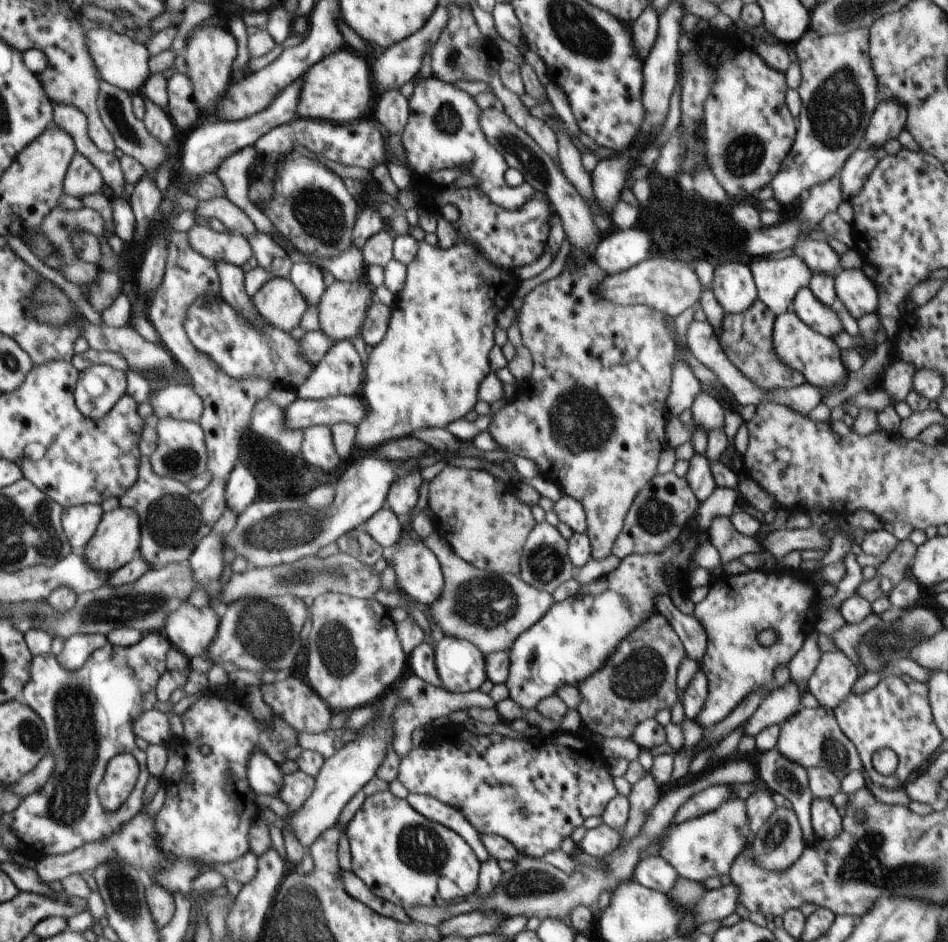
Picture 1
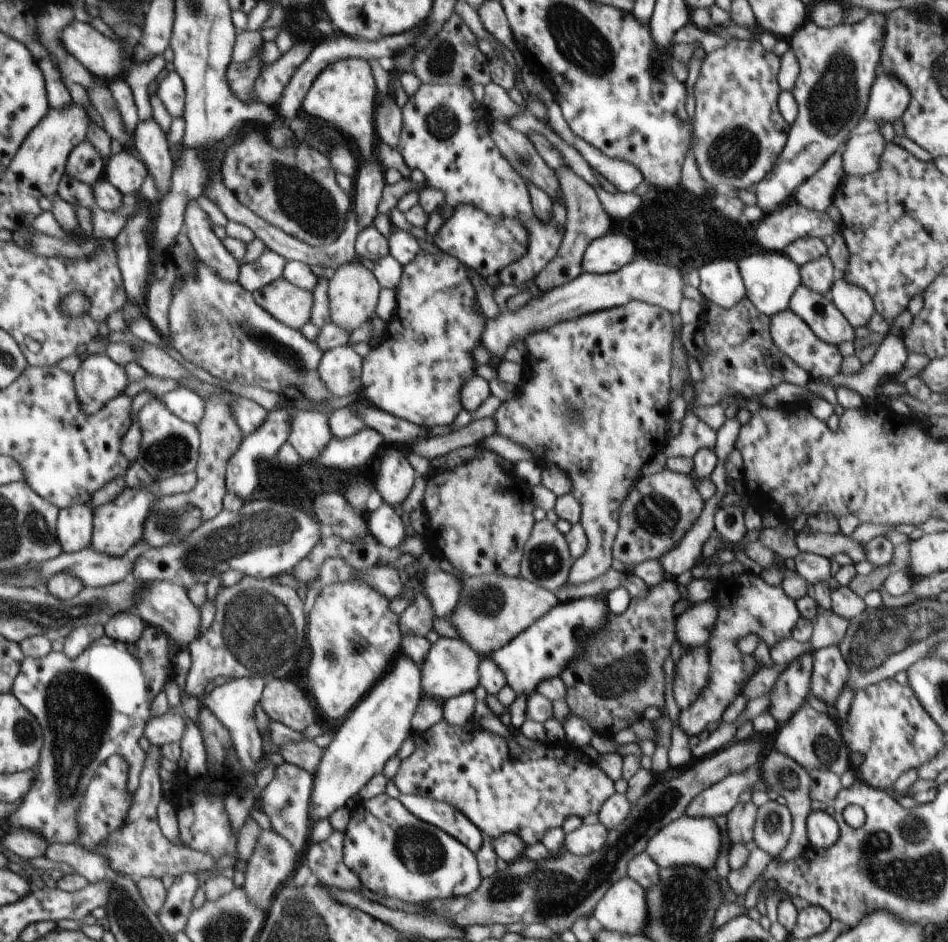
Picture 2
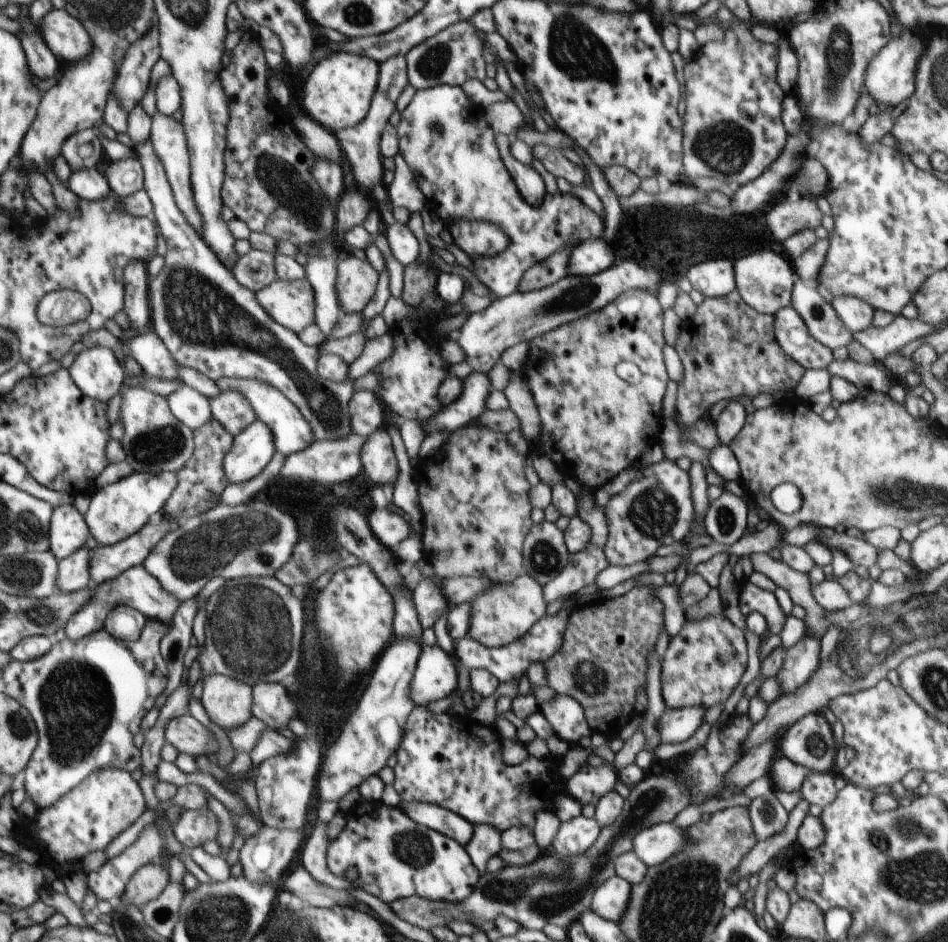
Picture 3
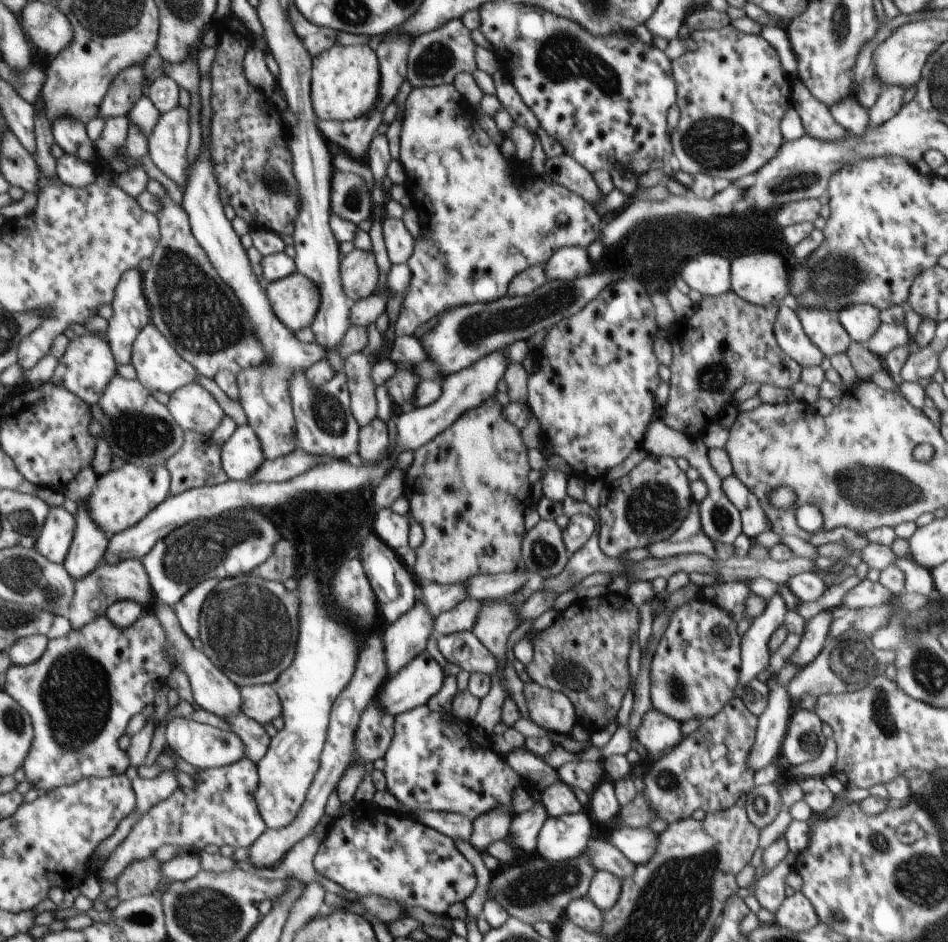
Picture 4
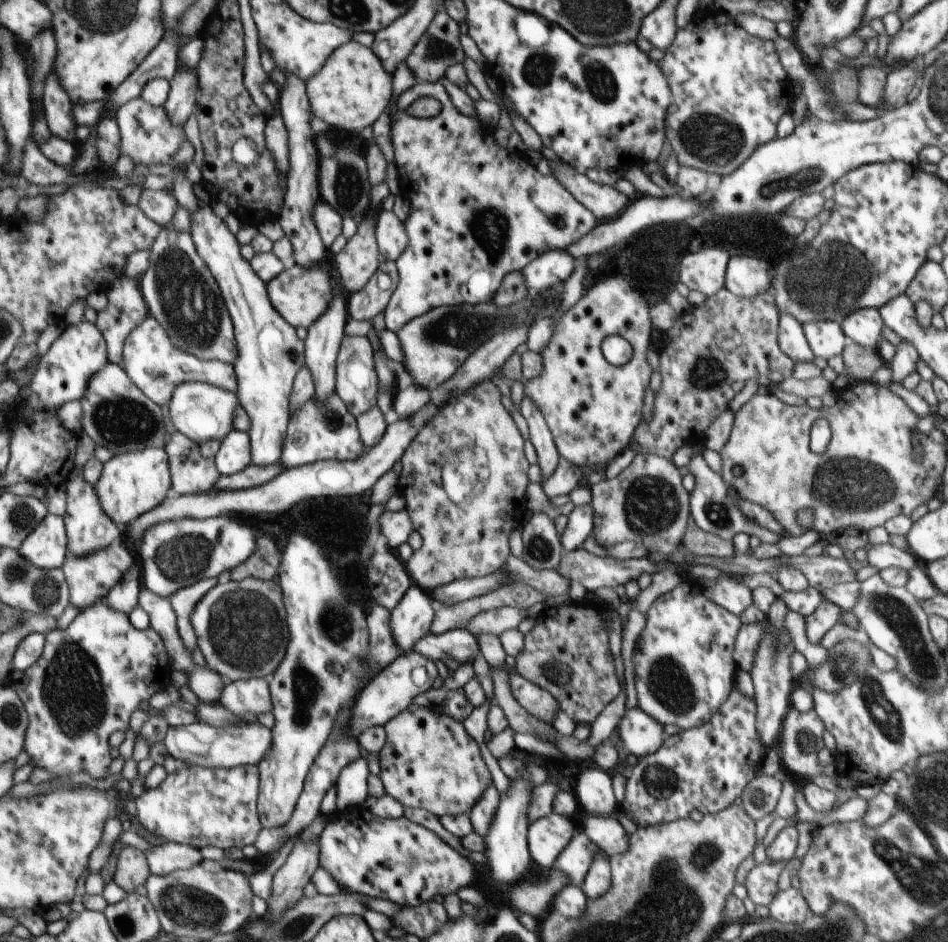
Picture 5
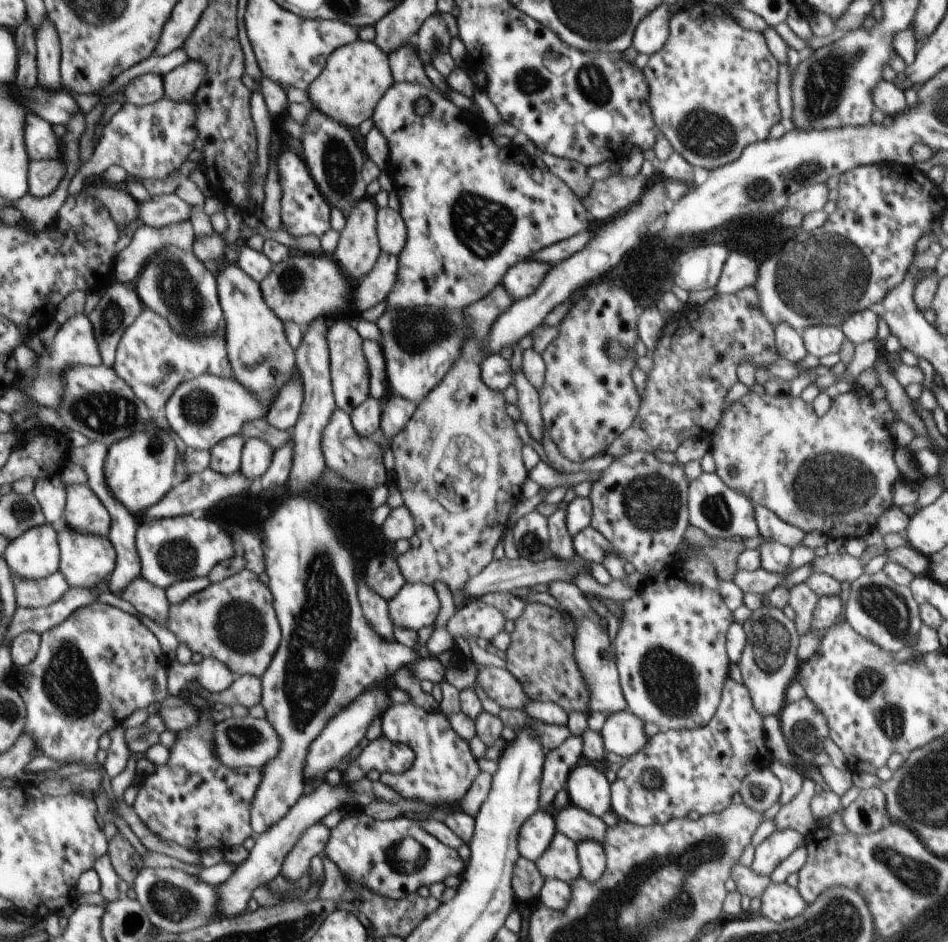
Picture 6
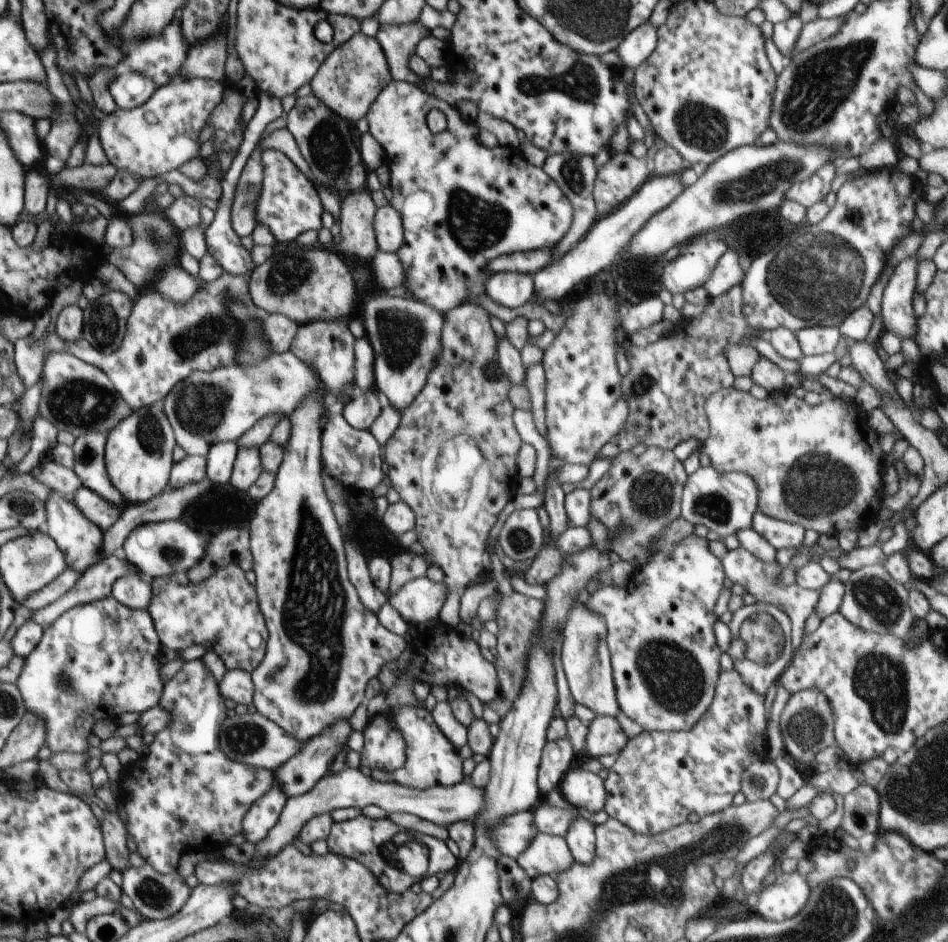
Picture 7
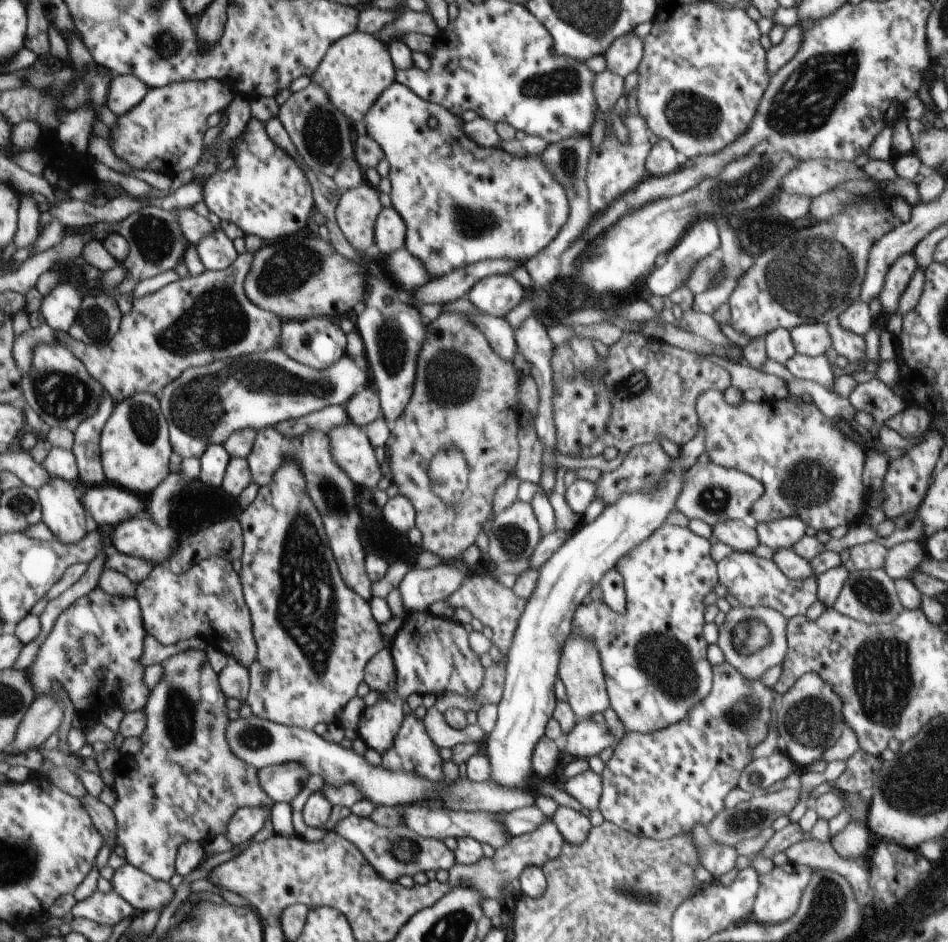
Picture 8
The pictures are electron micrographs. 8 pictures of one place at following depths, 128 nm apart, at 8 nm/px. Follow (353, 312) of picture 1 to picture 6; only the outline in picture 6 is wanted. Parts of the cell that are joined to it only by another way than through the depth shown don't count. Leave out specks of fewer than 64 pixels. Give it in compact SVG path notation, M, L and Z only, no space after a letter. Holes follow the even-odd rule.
M365 197L354 204L354 208L346 217L346 228L340 232L340 241L334 250L334 260L338 263L345 276L354 278L353 283L360 282L375 266L382 250L377 238L377 206L372 204L371 198Z

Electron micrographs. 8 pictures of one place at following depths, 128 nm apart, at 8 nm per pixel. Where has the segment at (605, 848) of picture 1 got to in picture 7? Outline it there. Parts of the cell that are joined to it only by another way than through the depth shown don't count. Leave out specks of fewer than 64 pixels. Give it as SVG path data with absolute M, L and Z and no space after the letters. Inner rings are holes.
M533 811L514 813L505 817L491 833L502 855L519 857L538 834L534 826Z

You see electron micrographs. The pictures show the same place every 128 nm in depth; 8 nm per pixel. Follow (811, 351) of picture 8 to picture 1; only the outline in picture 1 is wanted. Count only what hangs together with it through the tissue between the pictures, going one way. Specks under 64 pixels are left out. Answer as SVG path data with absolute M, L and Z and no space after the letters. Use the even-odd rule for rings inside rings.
M810 287L801 288L797 292L791 310L808 328L827 338L835 339L840 332L844 332L842 320L834 308L815 298Z

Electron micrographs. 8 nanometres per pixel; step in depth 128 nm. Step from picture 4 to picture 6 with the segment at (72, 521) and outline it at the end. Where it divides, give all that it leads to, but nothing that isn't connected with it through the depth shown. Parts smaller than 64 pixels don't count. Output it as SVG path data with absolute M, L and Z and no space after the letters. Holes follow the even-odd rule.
M48 524L32 528L19 538L10 541L2 556L8 564L11 574L18 574L24 580L39 581L40 578L47 578L59 571L59 566L62 564L59 534L54 527Z

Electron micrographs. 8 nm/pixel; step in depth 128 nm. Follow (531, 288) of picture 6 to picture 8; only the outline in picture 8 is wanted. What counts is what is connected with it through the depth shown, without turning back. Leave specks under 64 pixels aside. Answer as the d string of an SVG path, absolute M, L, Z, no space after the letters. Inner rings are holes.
M495 275L476 282L466 298L482 313L506 317L522 302L526 292L512 275Z

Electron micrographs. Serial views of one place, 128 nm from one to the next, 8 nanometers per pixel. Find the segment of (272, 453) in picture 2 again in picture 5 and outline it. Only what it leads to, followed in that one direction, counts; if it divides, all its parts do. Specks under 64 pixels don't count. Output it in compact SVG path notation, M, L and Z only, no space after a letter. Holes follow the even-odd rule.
M233 428L223 438L214 458L217 471L221 475L233 475L243 471L252 464L249 434Z

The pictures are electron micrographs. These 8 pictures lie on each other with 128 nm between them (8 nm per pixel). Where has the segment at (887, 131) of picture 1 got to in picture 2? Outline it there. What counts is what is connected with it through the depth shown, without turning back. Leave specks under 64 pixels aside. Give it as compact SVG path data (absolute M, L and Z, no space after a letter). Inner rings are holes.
M878 72L872 88L864 119L869 122L899 121L902 114L908 109L911 95L908 86L900 82L890 72Z

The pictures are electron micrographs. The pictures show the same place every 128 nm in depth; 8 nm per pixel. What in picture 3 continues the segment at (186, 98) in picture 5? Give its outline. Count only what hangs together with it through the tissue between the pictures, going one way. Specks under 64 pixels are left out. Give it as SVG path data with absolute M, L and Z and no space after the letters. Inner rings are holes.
M157 112L151 118L151 133L149 136L158 158L163 162L167 177L174 187L175 201L187 221L195 228L203 238L203 220L195 206L193 190L191 187L191 168L189 165L189 152L186 144L187 138L182 122L177 122L173 117Z

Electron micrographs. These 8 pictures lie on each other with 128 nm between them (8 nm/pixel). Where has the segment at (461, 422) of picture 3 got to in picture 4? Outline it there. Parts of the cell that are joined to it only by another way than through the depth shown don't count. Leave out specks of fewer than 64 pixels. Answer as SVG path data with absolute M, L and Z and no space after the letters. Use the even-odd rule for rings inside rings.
M505 350L496 351L480 360L477 360L468 368L459 370L442 379L442 394L431 405L410 409L402 414L397 414L397 448L396 454L403 450L420 448L440 433L450 428L465 412L481 407L486 400L494 397L497 392L498 382L503 378L507 362Z

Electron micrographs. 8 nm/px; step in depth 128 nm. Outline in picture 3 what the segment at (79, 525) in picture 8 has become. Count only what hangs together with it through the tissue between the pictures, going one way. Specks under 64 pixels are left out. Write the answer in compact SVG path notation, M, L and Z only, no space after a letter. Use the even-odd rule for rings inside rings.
M142 565L125 570L114 580L102 584L90 585L93 596L88 604L85 604L75 616L67 622L65 633L68 639L77 641L88 637L96 631L102 630L106 624L106 618L114 612L117 606L126 605L139 610L147 619L170 624L180 608L181 602L171 592L168 592L154 575L150 574Z

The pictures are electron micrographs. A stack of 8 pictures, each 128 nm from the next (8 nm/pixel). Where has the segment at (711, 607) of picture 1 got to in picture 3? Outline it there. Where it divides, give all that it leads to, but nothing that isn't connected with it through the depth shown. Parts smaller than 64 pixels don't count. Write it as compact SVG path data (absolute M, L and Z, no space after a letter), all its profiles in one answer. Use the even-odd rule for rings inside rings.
M748 578L738 580L737 584L740 586L738 595L742 614L747 617L751 612L756 611L764 616L767 620L765 638L772 634L780 634L788 616L782 610L776 595L752 584ZM703 706L666 710L657 725L661 742L678 743L688 740L702 726L706 710Z

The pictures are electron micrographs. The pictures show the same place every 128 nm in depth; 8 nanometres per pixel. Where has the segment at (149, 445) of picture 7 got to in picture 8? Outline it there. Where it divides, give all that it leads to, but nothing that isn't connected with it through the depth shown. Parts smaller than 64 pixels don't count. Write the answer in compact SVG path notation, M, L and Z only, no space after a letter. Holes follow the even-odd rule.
M150 392L132 394L116 402L112 415L100 432L100 458L109 483L150 496L168 476L168 460L172 454L170 422L166 422L158 400Z

